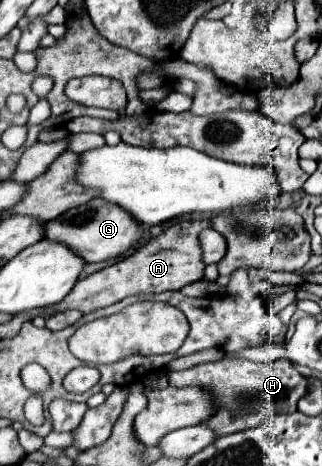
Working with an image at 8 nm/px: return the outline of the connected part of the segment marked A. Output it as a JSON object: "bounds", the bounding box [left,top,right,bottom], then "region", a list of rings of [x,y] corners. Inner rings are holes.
{"bounds":[42,220,210,318],"region":[[[184,220],[184,222],[172,224],[162,234],[158,234],[150,242],[146,242],[132,256],[78,280],[76,286],[72,288],[72,294],[68,294],[68,298],[64,298],[64,302],[58,302],[52,310],[46,310],[42,316],[52,318],[54,314],[70,310],[70,308],[86,314],[86,312],[94,312],[98,308],[110,306],[114,302],[120,302],[126,296],[180,290],[186,284],[202,280],[204,278],[204,262],[200,256],[202,252],[200,252],[200,244],[198,244],[198,232],[208,226],[210,226],[208,220]]]}

